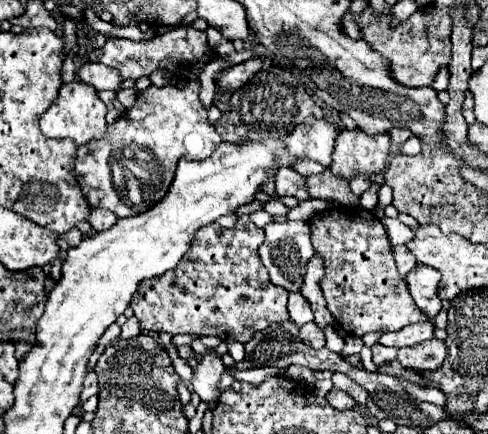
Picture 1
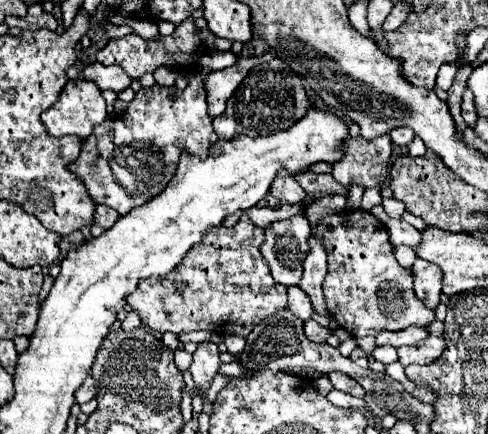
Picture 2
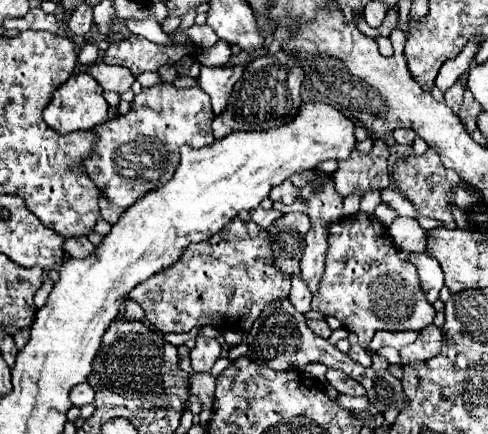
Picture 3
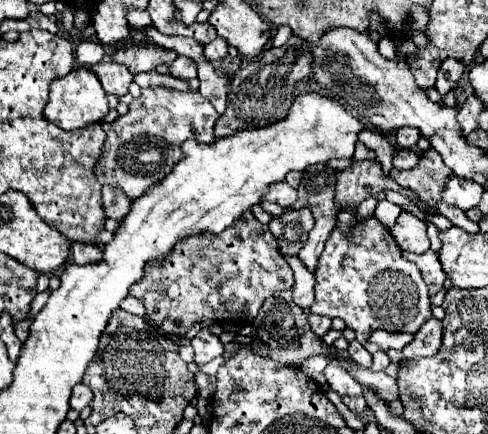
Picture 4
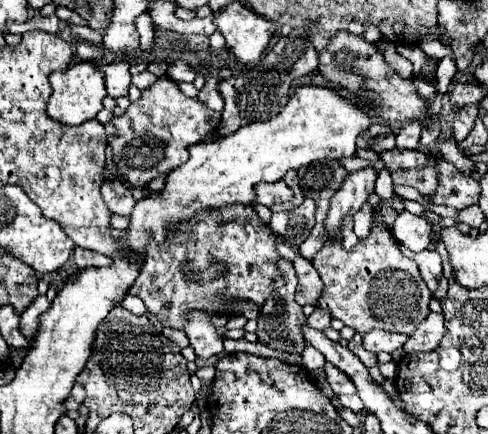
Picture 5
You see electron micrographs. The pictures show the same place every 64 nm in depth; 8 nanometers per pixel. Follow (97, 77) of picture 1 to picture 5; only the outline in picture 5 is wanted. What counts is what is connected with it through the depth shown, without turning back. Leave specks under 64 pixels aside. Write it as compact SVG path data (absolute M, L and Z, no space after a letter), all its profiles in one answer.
M124 62L100 64L100 72L104 74L104 84L106 84L108 96L112 96L112 98L128 96L128 86L130 86L128 64L124 64Z

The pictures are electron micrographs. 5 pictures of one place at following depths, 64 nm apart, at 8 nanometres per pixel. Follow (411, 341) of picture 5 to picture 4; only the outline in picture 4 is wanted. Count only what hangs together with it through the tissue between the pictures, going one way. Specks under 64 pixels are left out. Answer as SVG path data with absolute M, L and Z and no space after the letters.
M436 318L428 320L414 334L412 344L404 346L402 350L404 360L418 358L418 356L434 356L440 350L440 344L442 344L442 322Z

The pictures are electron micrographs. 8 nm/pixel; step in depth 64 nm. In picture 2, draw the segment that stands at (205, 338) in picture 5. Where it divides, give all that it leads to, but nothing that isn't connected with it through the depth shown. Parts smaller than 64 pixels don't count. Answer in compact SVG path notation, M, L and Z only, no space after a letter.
M202 342L198 344L198 350L194 354L194 362L190 366L194 384L200 392L206 392L214 380L214 376L218 374L220 368L220 352L218 346L212 342Z

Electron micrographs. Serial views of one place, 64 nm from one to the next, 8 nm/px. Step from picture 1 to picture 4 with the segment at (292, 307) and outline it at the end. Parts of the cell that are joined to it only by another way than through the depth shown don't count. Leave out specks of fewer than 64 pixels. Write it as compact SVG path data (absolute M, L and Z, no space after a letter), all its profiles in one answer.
M290 258L288 260L292 272L294 272L294 294L292 294L292 300L300 306L300 308L310 308L312 300L314 300L314 284L316 284L316 278L304 268L304 264L300 264L298 258Z

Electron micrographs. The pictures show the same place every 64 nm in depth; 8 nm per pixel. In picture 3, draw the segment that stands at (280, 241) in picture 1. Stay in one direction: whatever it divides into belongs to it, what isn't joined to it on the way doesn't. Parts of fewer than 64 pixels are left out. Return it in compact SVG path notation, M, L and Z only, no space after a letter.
M300 212L284 214L268 228L274 266L288 278L300 274L300 258L304 254L304 236L308 230L310 220Z

